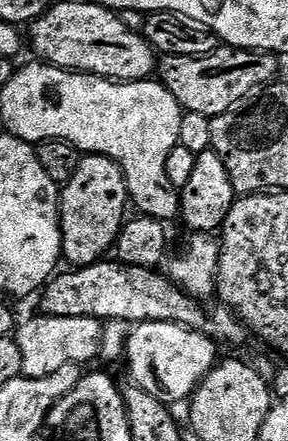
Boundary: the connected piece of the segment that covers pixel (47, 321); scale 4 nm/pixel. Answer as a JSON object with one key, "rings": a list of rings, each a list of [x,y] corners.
{"rings":[[[34,315],[31,321],[17,326],[16,342],[22,364],[21,376],[43,377],[60,371],[65,365],[85,366],[85,361],[97,358],[103,322],[91,317],[43,317]]]}

